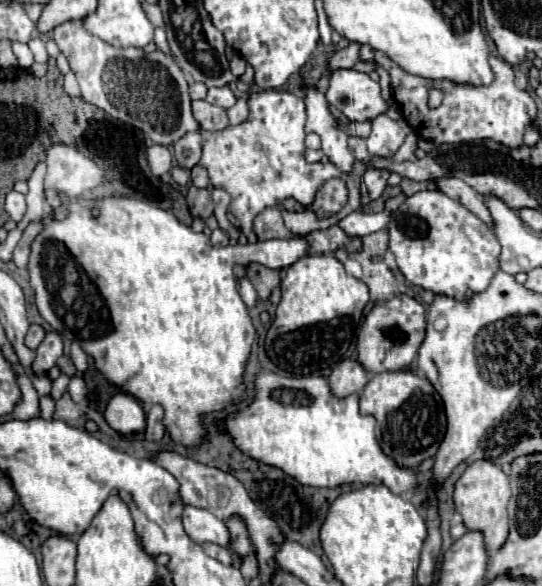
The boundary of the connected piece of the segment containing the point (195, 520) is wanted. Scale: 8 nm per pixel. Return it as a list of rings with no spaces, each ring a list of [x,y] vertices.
[[[186,506],[184,514],[184,530],[186,534],[202,544],[202,542],[214,542],[218,546],[230,548],[230,532],[224,524],[224,520],[216,518],[212,512],[204,510],[204,508],[194,508],[194,506]]]

